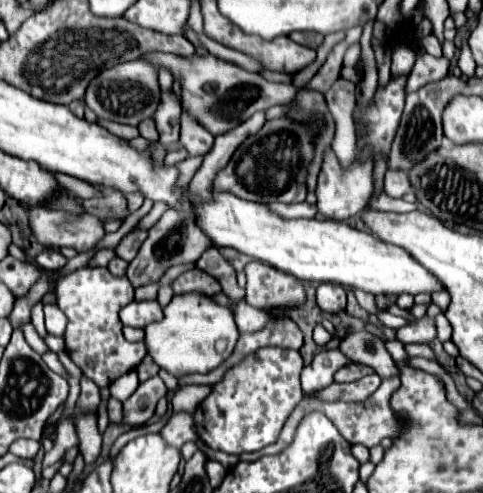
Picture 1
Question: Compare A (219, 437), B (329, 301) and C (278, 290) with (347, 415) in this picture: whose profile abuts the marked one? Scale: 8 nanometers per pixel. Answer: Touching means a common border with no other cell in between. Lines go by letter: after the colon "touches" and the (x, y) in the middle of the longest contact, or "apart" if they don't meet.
A: touches (284, 425)
B: apart
C: apart

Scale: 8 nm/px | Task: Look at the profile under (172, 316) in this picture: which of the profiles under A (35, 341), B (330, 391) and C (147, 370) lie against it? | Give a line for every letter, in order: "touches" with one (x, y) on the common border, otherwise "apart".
A: apart
B: apart
C: touches (153, 360)

